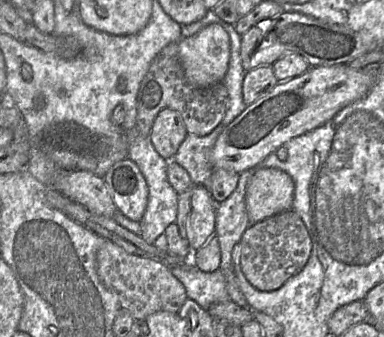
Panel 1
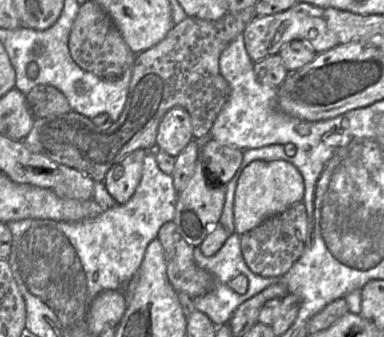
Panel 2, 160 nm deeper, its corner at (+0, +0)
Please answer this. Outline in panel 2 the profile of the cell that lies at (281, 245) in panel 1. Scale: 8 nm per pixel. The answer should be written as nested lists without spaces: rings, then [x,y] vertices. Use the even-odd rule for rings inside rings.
[[[303,202],[296,203],[280,214],[265,219],[252,230],[240,235],[241,252],[249,269],[262,277],[285,274],[300,258],[306,246],[307,211]]]

